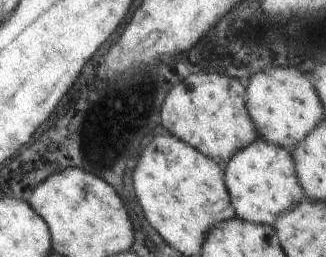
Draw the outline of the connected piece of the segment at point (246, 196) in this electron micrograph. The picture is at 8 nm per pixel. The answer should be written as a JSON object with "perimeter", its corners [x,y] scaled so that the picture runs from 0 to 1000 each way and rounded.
{"perimeter":[[[785,541],[779,560],[764,560],[755,576],[742,576],[736,591],[724,591],[687,650],[687,693],[693,732],[706,763],[706,794],[712,794],[724,837],[767,872],[801,872],[837,883],[840,856],[865,833],[883,825],[896,809],[908,809],[908,794],[920,794],[939,770],[896,623],[893,595],[862,568],[828,560],[810,541]]]}

